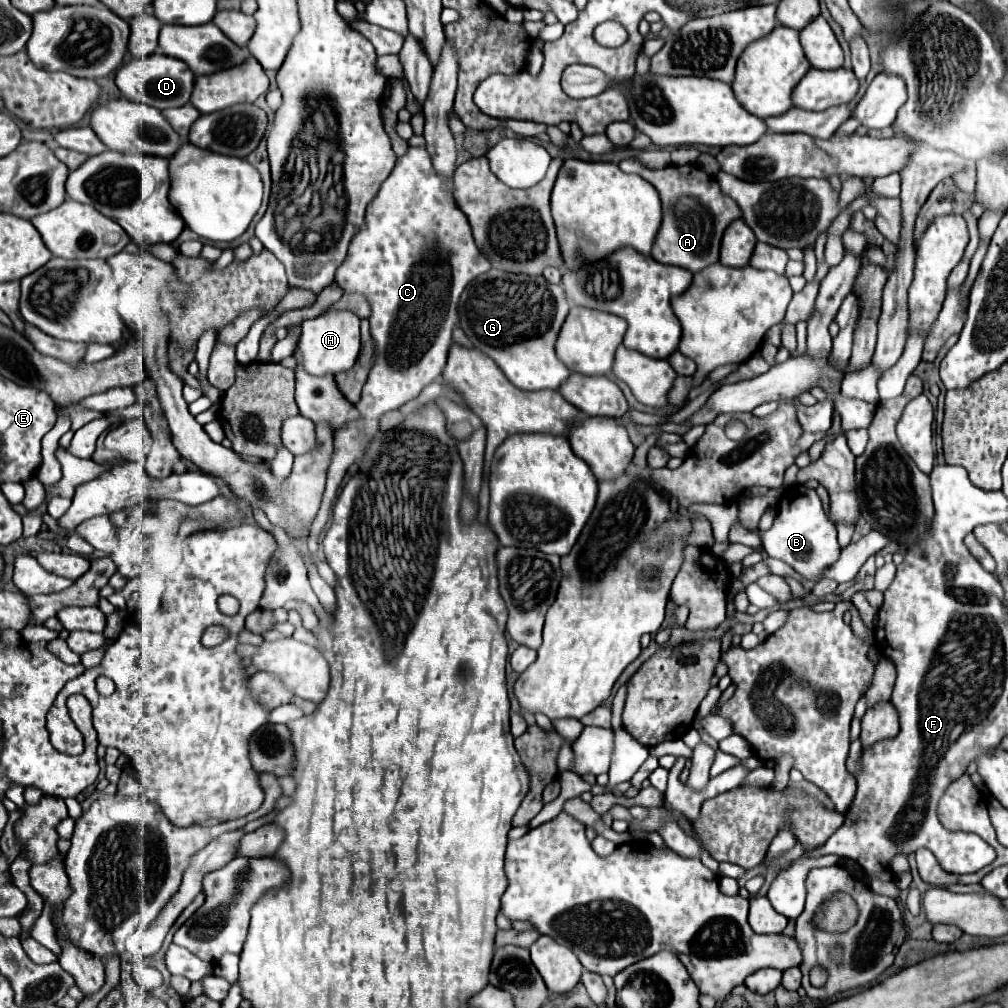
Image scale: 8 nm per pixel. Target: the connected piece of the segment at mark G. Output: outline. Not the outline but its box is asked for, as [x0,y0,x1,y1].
[459,269,571,391]

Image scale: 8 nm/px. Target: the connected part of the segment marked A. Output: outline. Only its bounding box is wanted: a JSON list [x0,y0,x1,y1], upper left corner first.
[619,159,741,273]

